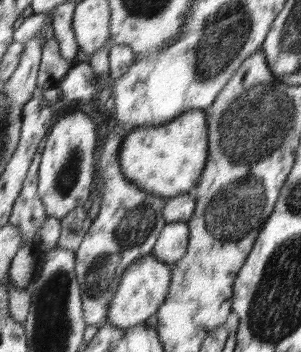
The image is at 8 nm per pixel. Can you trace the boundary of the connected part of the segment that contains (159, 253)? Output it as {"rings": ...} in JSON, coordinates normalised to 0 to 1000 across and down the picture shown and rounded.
{"rings":[[[591,628],[548,636],[532,659],[505,722],[522,739],[575,756],[618,719],[628,676],[628,642],[618,631]]]}

